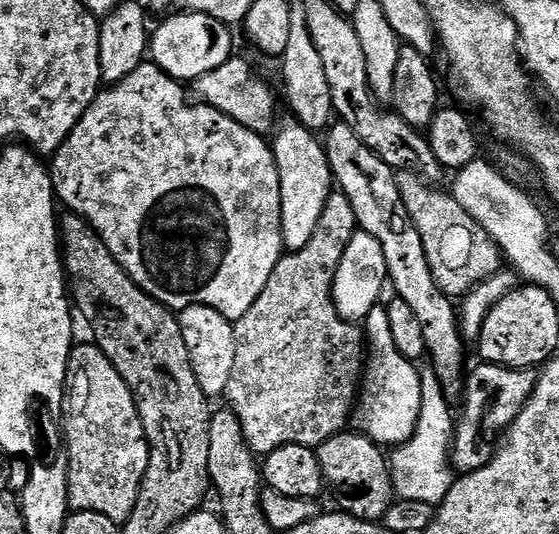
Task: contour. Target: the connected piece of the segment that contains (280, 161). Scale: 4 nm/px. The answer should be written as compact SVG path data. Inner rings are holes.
M299 123L282 125L275 130L276 141L271 146L282 191L282 239L285 250L295 251L310 243L310 235L314 235L314 227L322 219L326 199L334 192L334 182L328 150L319 140L316 142L317 134Z

